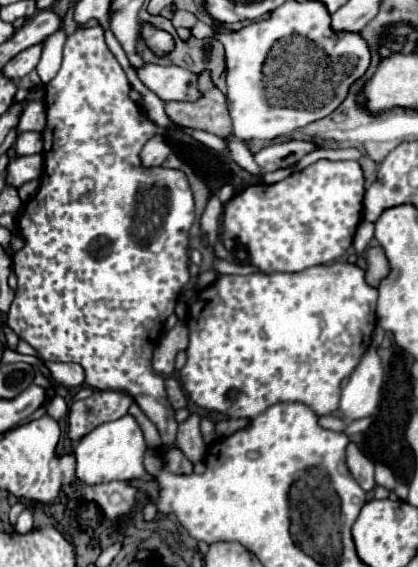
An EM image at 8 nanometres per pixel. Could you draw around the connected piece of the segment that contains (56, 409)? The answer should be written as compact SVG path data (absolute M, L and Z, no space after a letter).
M55 395L55 399L51 401L51 405L49 405L49 409L47 409L47 413L49 413L51 417L55 417L55 419L61 419L67 411L69 411L69 405L67 405L67 401L65 401L63 397L59 397L59 395Z

